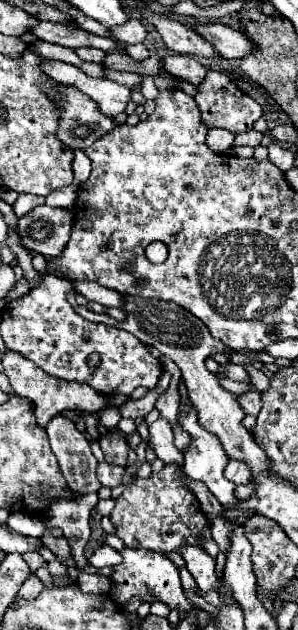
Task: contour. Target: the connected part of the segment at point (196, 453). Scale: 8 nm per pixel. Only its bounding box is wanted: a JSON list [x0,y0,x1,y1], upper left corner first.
[179,400,239,505]

